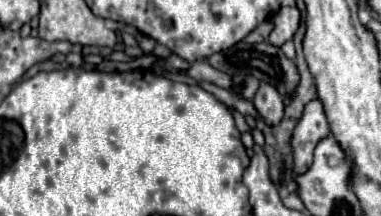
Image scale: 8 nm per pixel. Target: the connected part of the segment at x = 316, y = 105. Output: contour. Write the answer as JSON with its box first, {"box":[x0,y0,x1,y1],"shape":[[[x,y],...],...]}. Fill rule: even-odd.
{"box":[293,99,329,173],"shape":[[[315,99],[307,103],[303,117],[299,119],[293,133],[293,171],[303,173],[313,161],[313,149],[321,137],[327,137],[329,125],[321,109],[321,101]]]}

